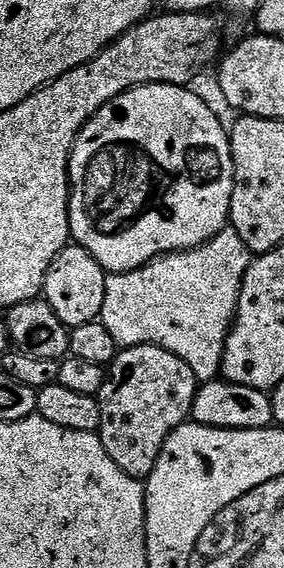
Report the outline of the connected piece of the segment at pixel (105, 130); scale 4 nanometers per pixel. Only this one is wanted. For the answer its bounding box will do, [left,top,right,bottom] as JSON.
[69,84,233,273]

